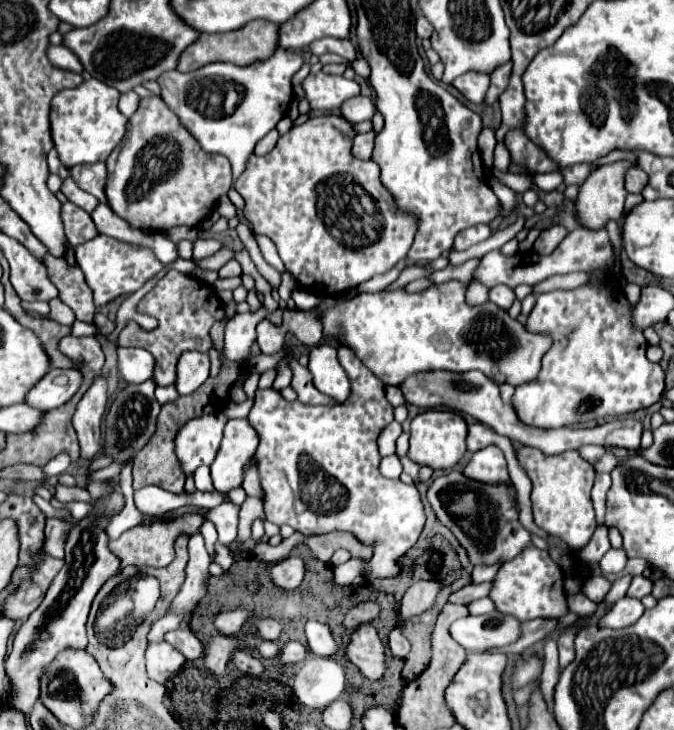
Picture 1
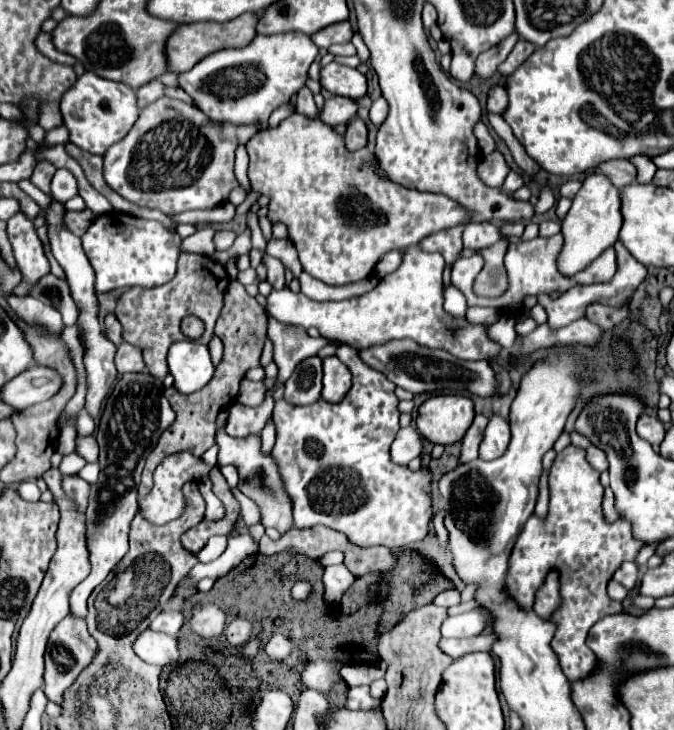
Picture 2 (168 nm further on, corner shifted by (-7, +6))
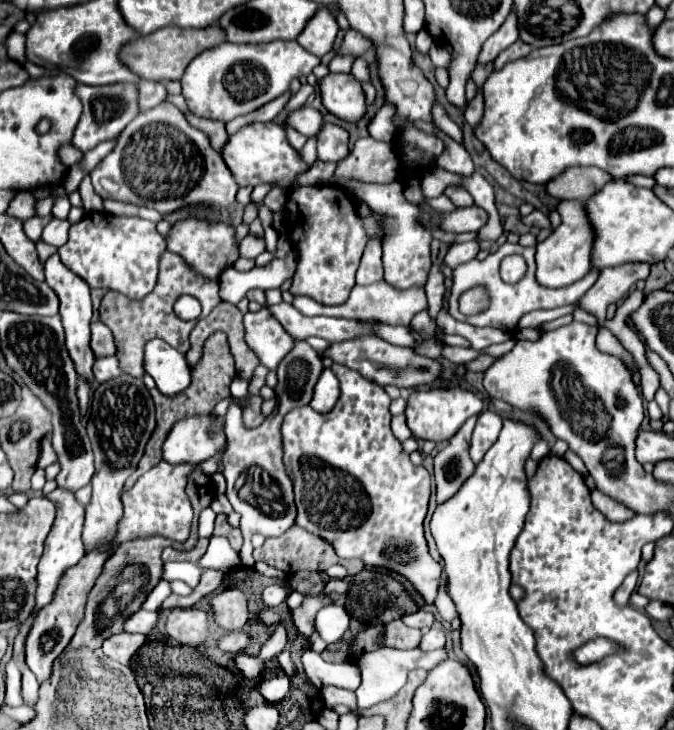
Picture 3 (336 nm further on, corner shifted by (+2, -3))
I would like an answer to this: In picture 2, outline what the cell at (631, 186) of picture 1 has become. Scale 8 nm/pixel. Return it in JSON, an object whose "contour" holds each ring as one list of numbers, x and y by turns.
{"contour":[[611,159,611,161,603,161,597,167,597,173,609,175,611,183,615,183,615,187,627,187,635,181,637,177,637,167,629,161,629,159]]}

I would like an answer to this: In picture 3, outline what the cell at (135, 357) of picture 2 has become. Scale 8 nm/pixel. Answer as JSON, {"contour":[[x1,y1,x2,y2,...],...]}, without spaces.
{"contour":[[116,356,96,358,96,362,94,362,94,366,92,366,92,372,94,372,94,380,96,380,96,382,106,382,106,380,122,374,120,368,118,368]]}

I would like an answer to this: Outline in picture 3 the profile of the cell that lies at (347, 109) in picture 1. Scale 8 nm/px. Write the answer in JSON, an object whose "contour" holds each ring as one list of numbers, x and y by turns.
{"contour":[[304,106,300,110,294,110,286,116,284,126,294,128,296,132,304,134,306,138,314,136,318,132,318,128,322,128,322,114,310,106]]}

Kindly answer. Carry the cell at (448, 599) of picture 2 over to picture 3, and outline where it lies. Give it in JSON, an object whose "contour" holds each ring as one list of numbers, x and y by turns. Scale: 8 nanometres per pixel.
{"contour":[[418,610,414,614,406,614,402,616,402,622,406,626,412,626,412,628,430,628,432,622,434,622,434,614,432,612,426,612,426,610]]}

